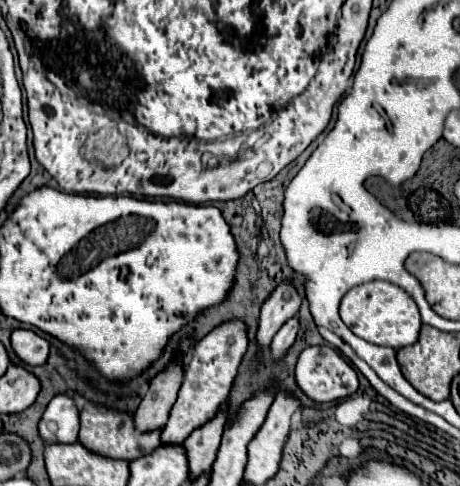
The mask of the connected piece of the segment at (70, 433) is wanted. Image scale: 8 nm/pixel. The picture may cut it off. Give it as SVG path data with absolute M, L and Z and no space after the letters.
M70 393L56 395L42 415L40 435L46 437L48 443L50 441L74 443L78 439L78 431L80 431L80 411L76 399Z

